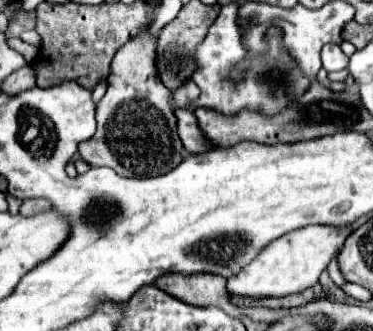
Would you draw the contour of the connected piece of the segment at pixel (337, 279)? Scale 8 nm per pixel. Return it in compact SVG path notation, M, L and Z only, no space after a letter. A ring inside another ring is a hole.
M338 253L334 255L332 263L328 265L328 273L332 281L334 279L333 282L338 285L338 287L344 287L344 285L346 285L346 281L342 279L342 273L340 273L340 269L338 269Z

